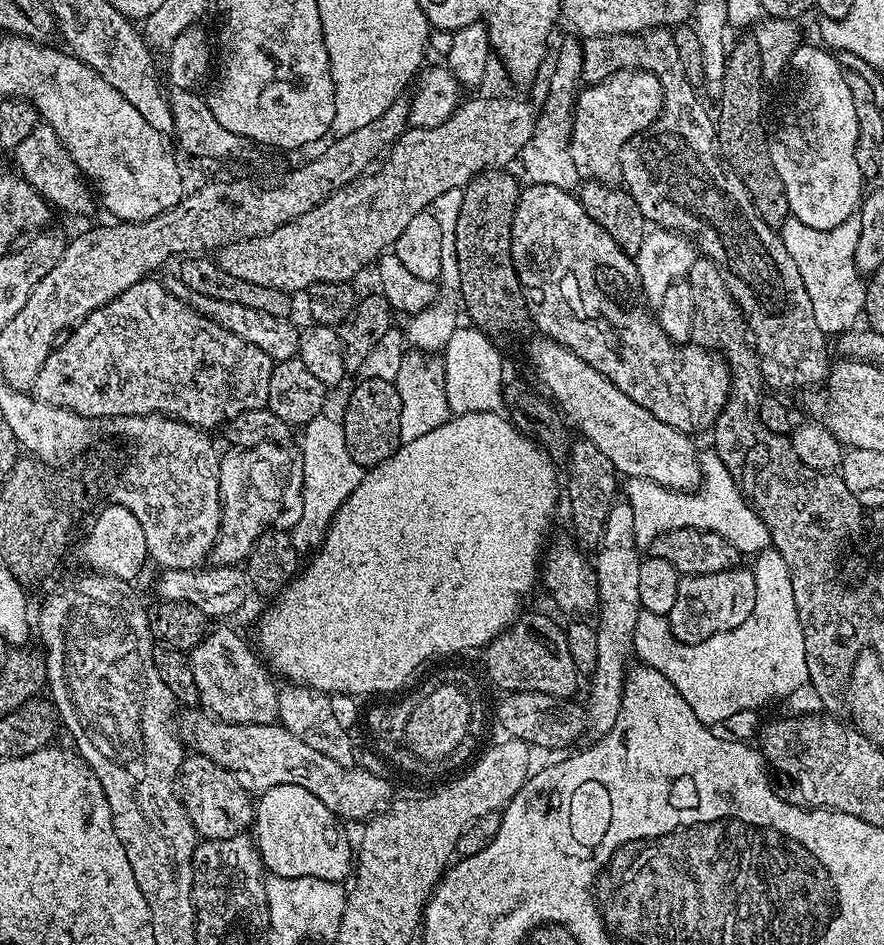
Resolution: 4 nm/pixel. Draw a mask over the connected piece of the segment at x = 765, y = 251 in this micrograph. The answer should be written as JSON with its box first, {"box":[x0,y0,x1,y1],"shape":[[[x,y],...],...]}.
{"box":[620,84,830,394],"shape":[[[680,84],[680,88],[672,92],[672,100],[664,99],[663,113],[648,131],[634,134],[626,146],[622,146],[620,176],[623,187],[627,188],[634,202],[638,202],[638,210],[642,210],[649,225],[689,237],[707,259],[719,264],[727,273],[728,288],[748,324],[755,350],[760,356],[760,373],[769,389],[784,394],[787,388],[823,385],[830,371],[829,341],[815,321],[814,309],[798,266],[787,253],[779,231],[762,222],[746,186],[742,186],[742,178],[738,178],[730,162],[724,160],[713,113],[704,109],[697,94],[695,87],[684,88],[684,84]]]}

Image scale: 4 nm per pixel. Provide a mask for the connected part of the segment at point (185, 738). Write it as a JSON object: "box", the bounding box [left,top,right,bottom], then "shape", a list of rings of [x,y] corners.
{"box":[178,710,389,821],"shape":[[[188,710],[178,720],[178,735],[185,747],[195,755],[210,758],[218,766],[235,772],[253,793],[259,794],[274,786],[302,786],[310,790],[341,821],[367,821],[372,813],[389,803],[386,785],[366,769],[340,766],[338,760],[326,758],[322,750],[306,746],[302,738],[294,738],[290,730],[275,724],[225,724],[207,711]]]}

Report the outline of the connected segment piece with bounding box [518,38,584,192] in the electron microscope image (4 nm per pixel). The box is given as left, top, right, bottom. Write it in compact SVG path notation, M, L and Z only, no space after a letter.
M579 39L564 40L560 49L555 49L556 69L548 80L548 97L544 100L544 109L539 109L536 128L530 142L520 151L519 163L524 163L524 172L533 184L558 186L558 190L572 192L579 189L582 178L570 158L570 138L572 137L572 118L576 111L576 97L582 88L584 45Z

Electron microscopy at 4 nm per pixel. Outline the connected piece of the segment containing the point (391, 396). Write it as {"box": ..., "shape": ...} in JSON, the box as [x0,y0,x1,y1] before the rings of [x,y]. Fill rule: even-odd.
{"box":[342,377,402,469],"shape":[[[367,377],[348,396],[344,404],[342,423],[346,434],[346,450],[362,469],[376,468],[393,456],[401,446],[402,398],[395,383],[382,378]]]}

